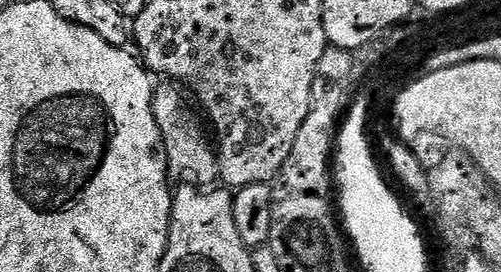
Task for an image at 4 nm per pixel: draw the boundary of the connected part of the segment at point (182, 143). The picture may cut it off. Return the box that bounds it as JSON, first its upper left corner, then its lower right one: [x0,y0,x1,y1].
[152,83,219,187]

